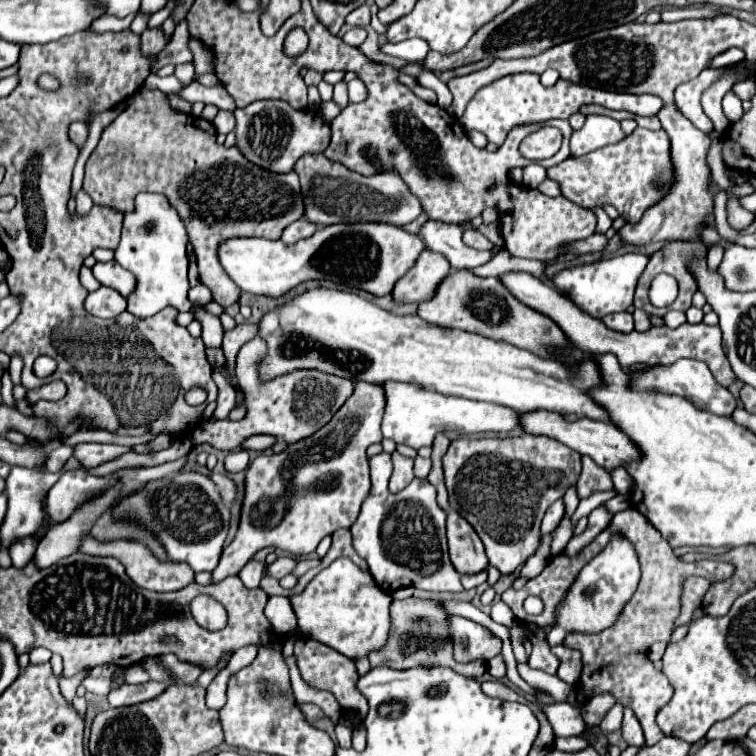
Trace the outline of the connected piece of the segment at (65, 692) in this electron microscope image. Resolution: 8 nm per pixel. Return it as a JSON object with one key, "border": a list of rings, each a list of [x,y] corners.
{"border":[[[86,670],[84,672],[80,672],[80,674],[76,674],[76,676],[72,676],[72,678],[60,678],[60,692],[62,692],[62,696],[66,698],[66,702],[68,704],[72,704],[72,700],[74,700],[74,694],[76,694],[76,688],[80,686],[80,682],[86,678]]]}

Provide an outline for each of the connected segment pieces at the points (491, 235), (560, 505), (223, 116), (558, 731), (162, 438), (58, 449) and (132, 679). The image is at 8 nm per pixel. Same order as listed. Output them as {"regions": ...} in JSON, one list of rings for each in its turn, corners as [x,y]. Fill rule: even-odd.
{"regions":[[[[497,220],[491,224],[483,223],[478,231],[486,236],[493,244],[497,245],[501,250],[505,249],[504,237],[500,222]]],[[[556,500],[556,502],[548,508],[548,512],[546,512],[546,516],[544,516],[544,520],[542,520],[540,532],[542,532],[542,534],[552,532],[552,530],[560,524],[562,518],[564,518],[564,502],[562,502],[562,500]]],[[[220,110],[218,116],[216,116],[216,120],[212,120],[212,122],[216,124],[218,132],[222,132],[222,134],[228,134],[230,130],[234,130],[234,114],[232,112]]],[[[536,698],[538,708],[546,714],[550,726],[554,728],[556,736],[578,736],[586,730],[586,724],[582,720],[580,708],[568,702],[562,704],[544,704]]],[[[160,435],[148,443],[132,447],[132,450],[136,453],[158,452],[170,447],[171,443],[172,438],[170,436]]],[[[57,445],[48,450],[48,456],[45,462],[46,469],[51,473],[59,472],[68,459],[73,454],[74,447],[66,445]]],[[[134,664],[126,669],[125,682],[129,684],[142,684],[150,679],[148,673],[140,664]]]]}

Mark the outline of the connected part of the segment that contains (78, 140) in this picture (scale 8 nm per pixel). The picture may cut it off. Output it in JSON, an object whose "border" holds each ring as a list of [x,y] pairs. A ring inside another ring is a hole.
{"border":[[[72,122],[70,124],[70,138],[78,148],[82,148],[88,140],[88,124],[86,122]]]}

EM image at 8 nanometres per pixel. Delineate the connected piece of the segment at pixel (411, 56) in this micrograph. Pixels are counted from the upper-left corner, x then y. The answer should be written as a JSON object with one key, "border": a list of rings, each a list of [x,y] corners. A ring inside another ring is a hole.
{"border":[[[404,40],[400,44],[384,44],[382,52],[406,62],[420,62],[424,58],[424,40]]]}

